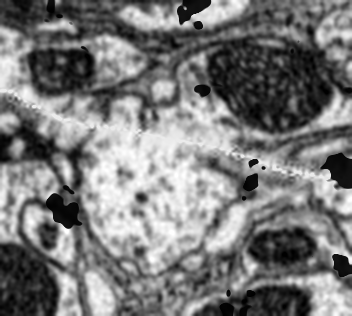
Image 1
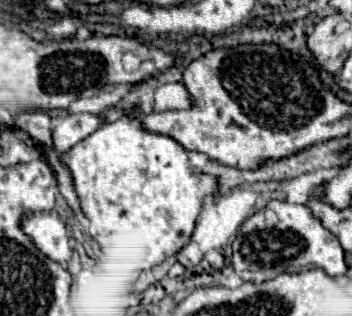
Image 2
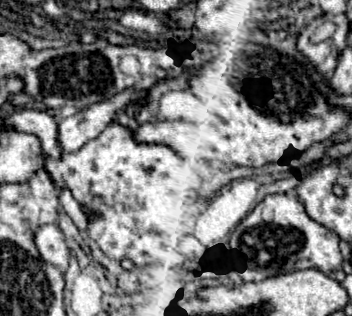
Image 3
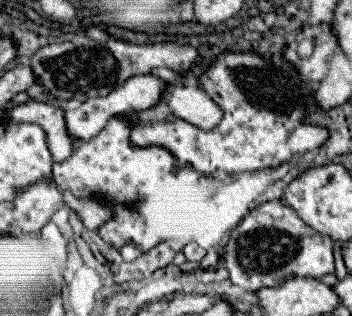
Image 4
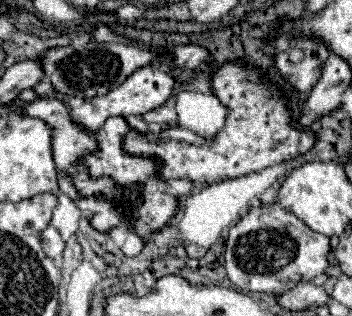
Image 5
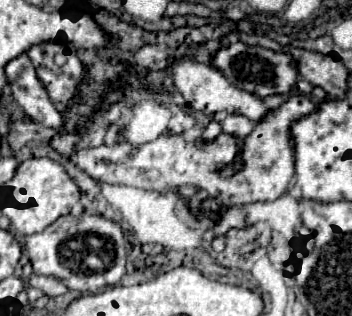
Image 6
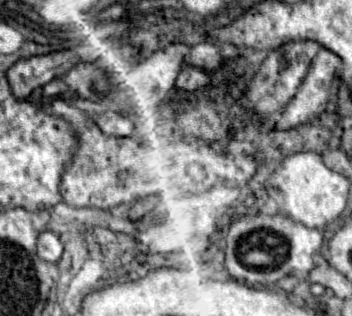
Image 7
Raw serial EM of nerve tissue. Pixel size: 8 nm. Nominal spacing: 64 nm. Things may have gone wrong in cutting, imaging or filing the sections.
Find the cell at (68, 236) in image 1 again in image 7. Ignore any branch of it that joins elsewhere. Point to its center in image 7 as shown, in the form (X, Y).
(50, 249)

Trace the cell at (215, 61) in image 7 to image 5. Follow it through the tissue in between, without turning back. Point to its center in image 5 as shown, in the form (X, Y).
(189, 58)

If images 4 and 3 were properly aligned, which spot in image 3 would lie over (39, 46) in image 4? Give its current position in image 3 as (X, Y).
(37, 51)

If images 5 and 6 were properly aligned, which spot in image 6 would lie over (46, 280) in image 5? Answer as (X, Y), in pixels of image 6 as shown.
(305, 280)

